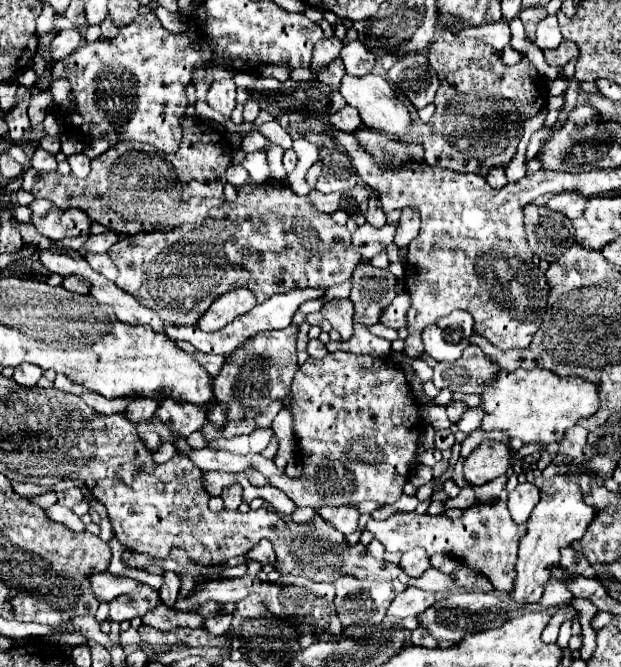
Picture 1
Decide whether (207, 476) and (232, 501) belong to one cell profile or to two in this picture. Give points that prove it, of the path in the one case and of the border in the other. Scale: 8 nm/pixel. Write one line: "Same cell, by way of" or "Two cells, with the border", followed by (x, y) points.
Two cells, with the border (220, 496), (220, 494), (224, 491), (224, 488), (232, 487), (234, 484), (237, 483)

